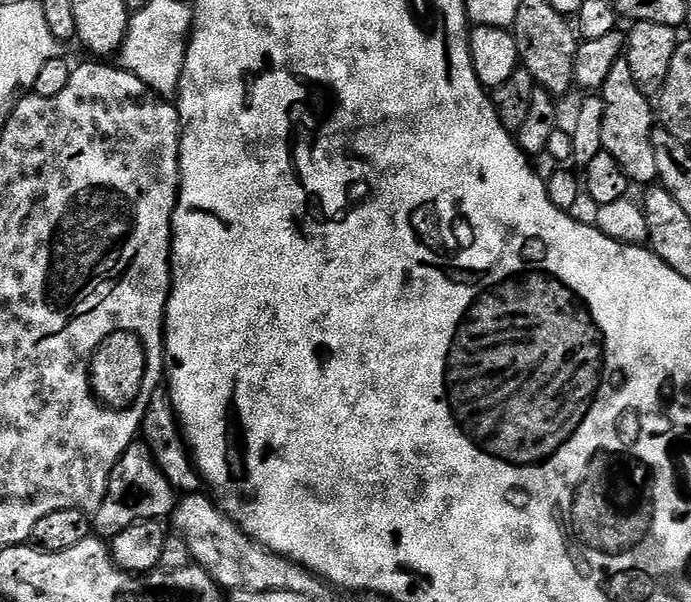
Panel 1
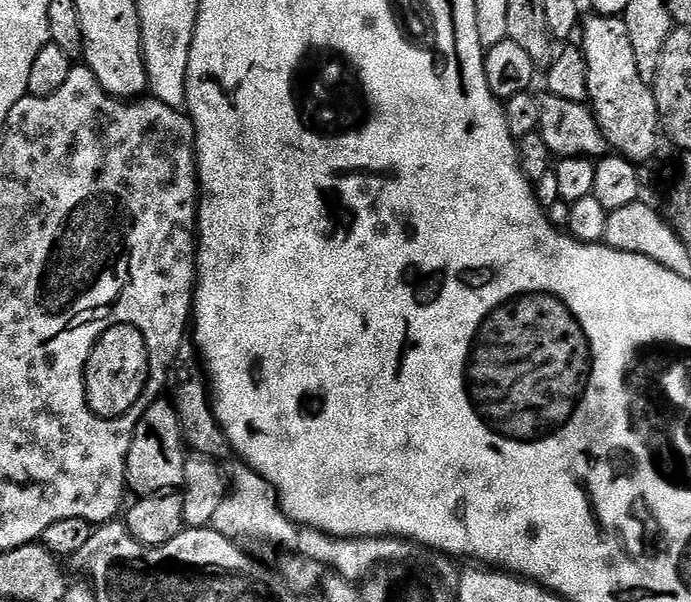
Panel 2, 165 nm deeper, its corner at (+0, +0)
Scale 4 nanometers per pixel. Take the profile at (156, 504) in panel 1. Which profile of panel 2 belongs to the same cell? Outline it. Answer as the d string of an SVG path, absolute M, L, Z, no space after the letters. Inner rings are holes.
M158 398L142 414L138 426L132 435L128 451L128 478L126 488L129 493L137 492L137 497L172 494L183 489L186 478L186 455L184 435L180 433L180 424L172 411L172 402L168 398Z

